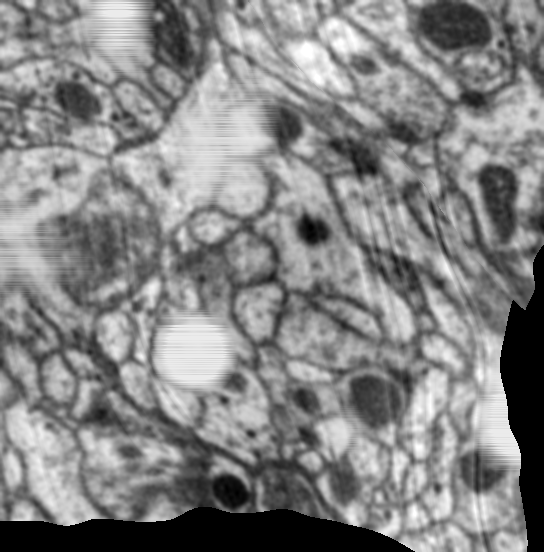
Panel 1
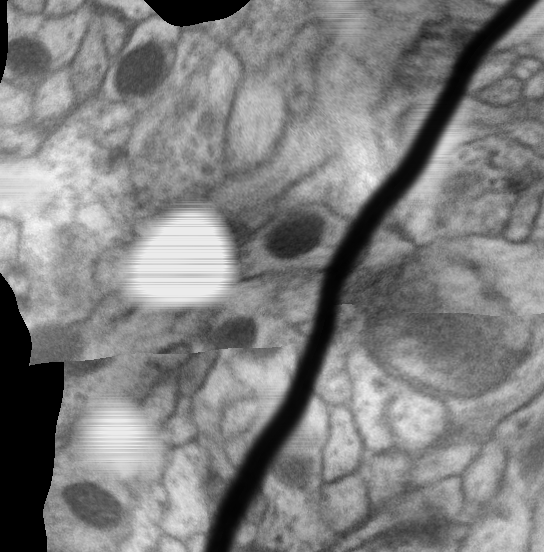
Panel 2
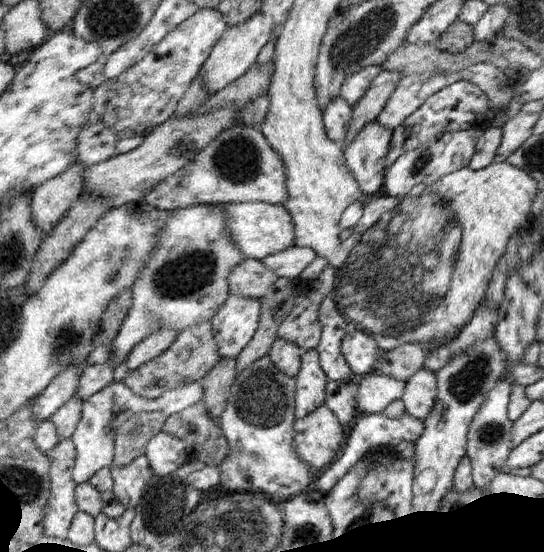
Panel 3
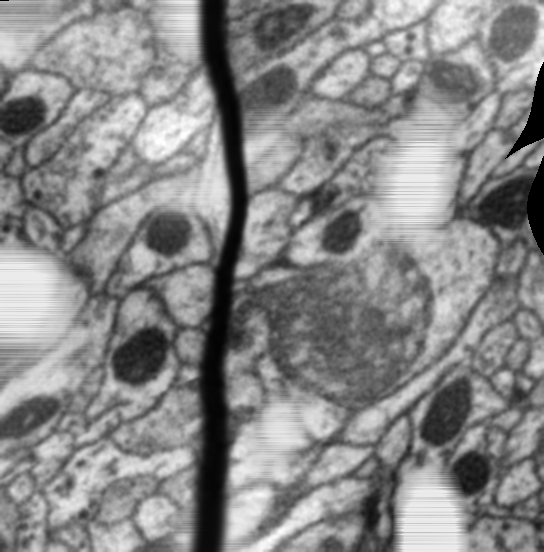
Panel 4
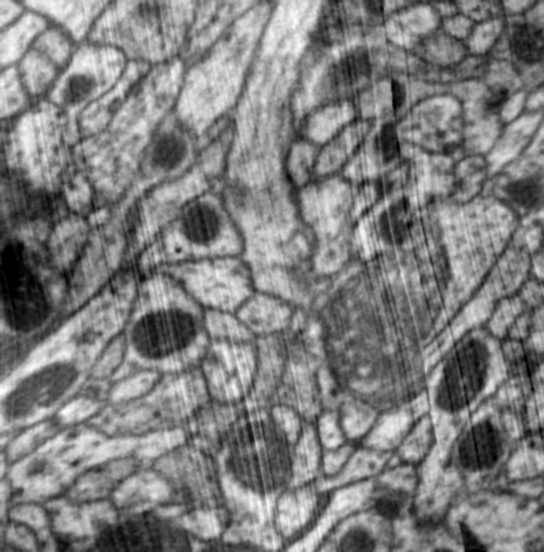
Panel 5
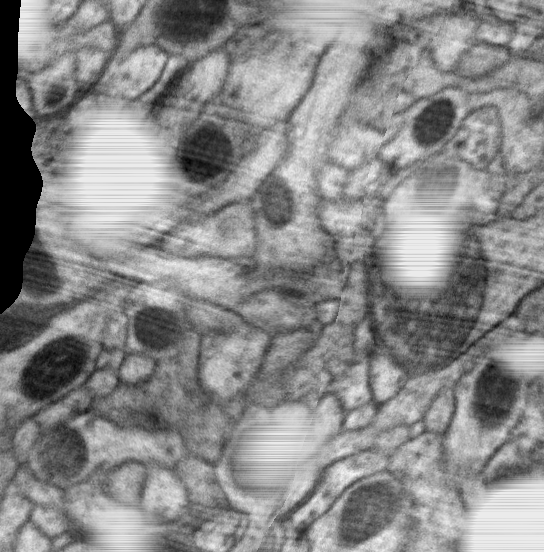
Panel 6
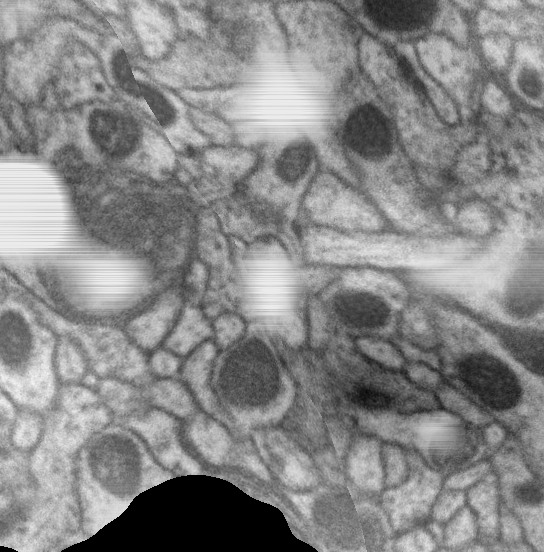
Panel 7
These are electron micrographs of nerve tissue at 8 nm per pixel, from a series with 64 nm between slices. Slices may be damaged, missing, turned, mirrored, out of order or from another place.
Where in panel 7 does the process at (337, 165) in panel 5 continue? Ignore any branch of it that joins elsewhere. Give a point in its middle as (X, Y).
(222, 133)

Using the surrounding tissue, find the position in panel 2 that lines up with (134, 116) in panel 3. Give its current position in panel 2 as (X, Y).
(170, 190)

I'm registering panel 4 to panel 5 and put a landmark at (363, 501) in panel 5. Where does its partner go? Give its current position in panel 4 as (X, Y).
(338, 503)

